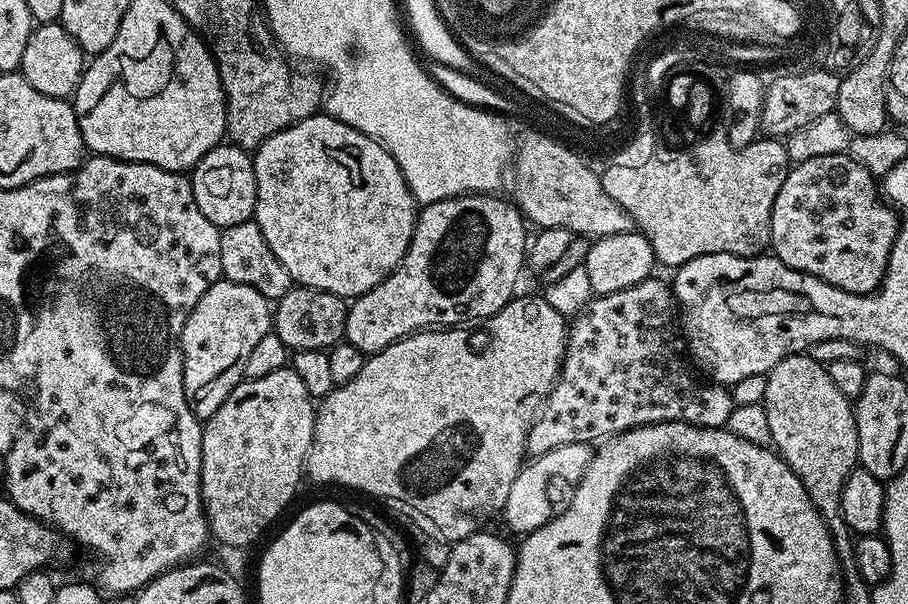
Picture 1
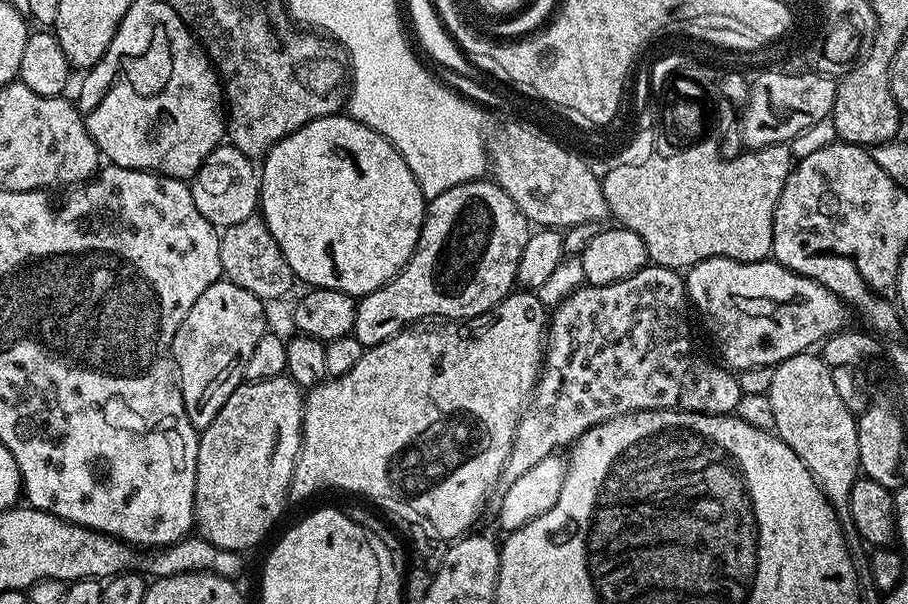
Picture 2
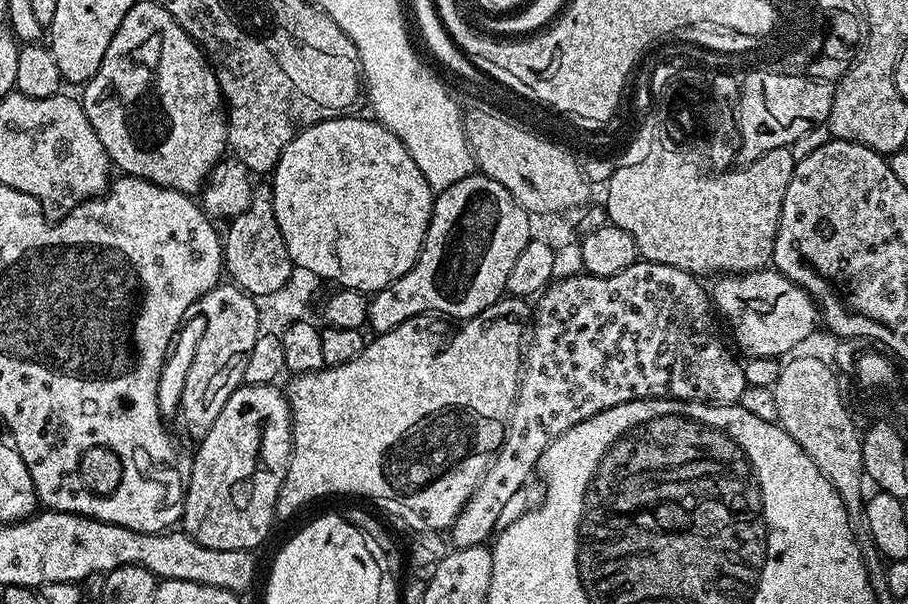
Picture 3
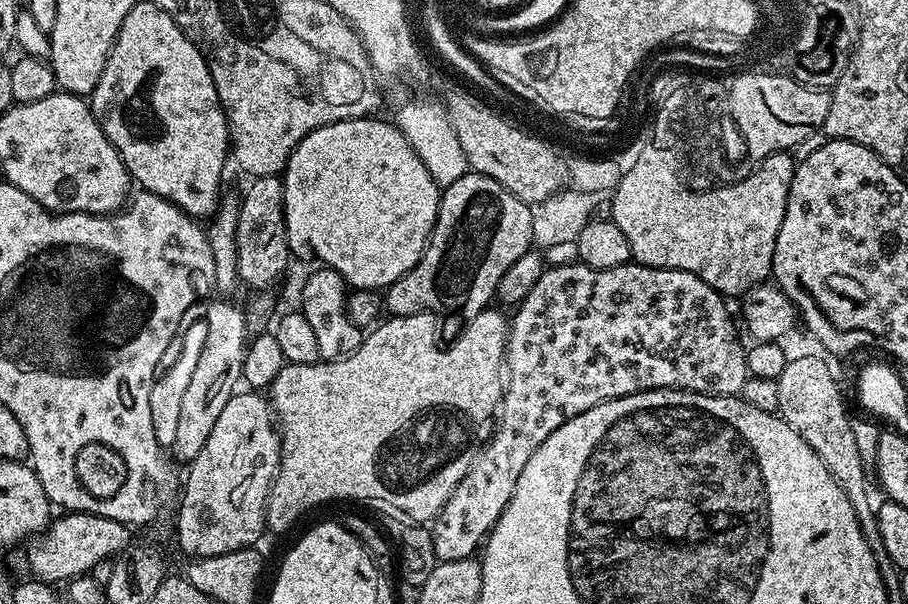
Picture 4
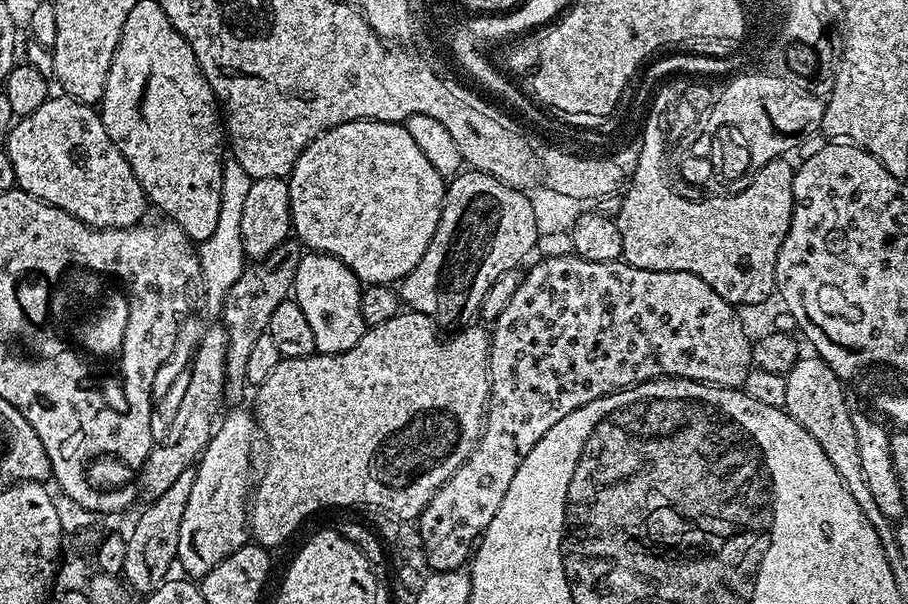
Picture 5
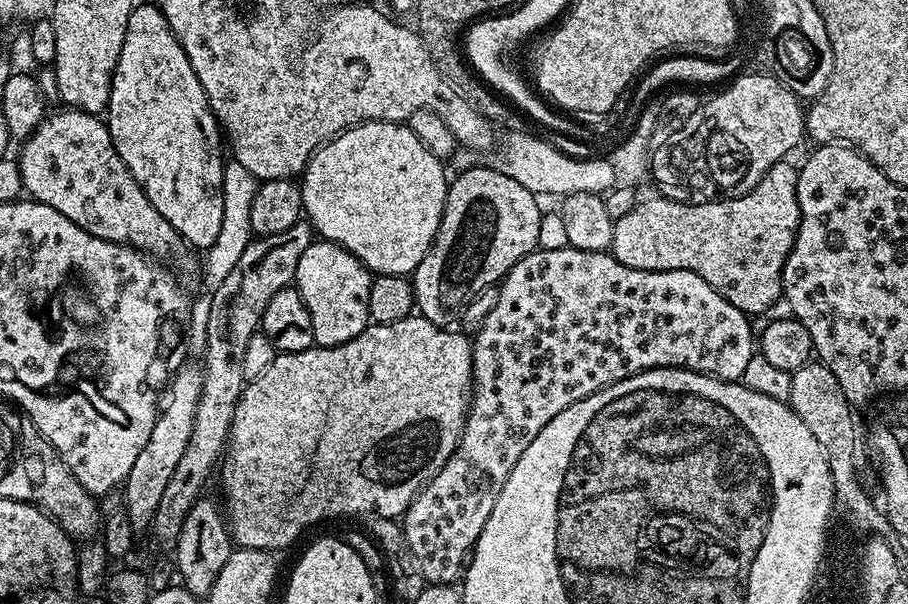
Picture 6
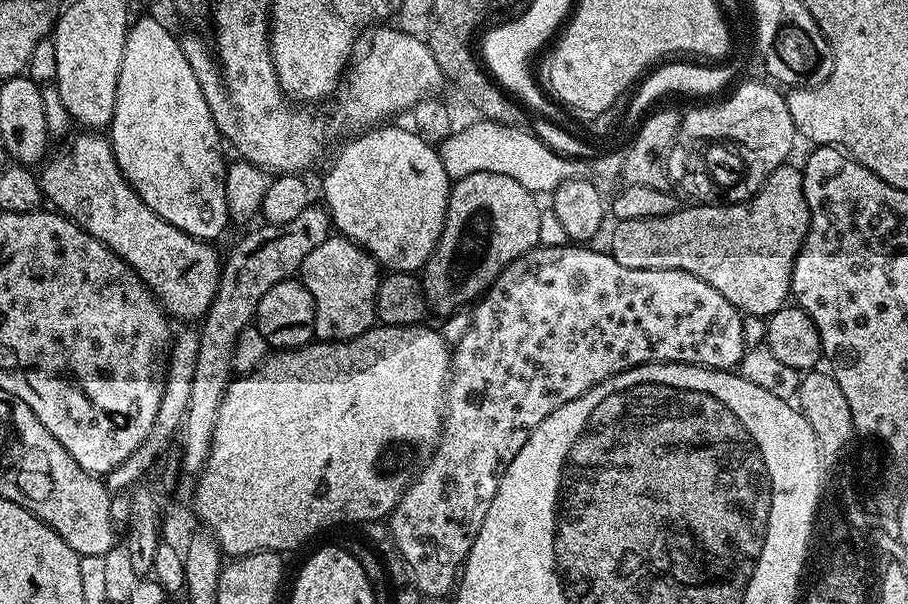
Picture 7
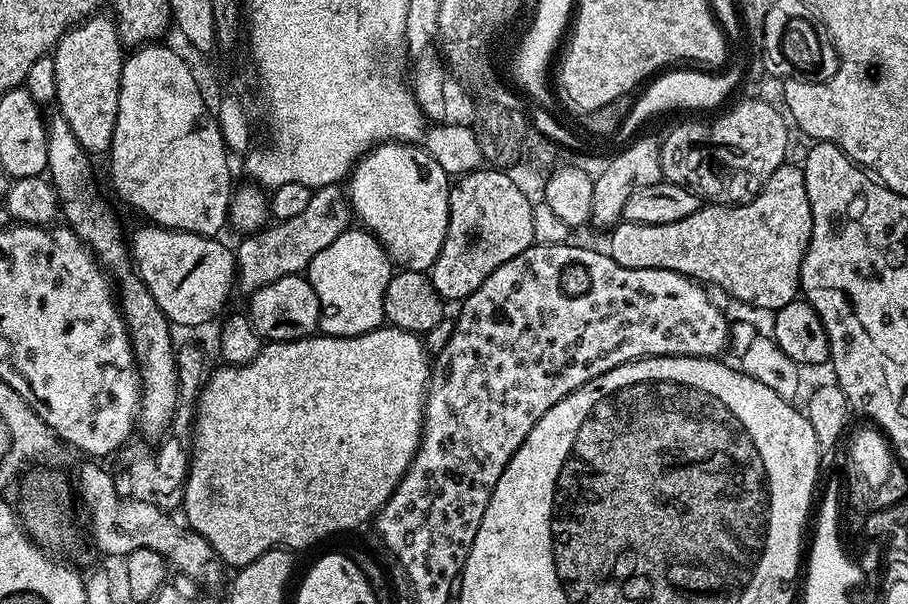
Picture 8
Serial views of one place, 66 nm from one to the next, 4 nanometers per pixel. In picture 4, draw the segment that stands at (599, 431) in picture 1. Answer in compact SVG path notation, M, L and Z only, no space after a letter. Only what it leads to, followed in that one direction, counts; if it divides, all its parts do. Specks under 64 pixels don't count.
M579 262L545 267L538 282L534 283L534 288L526 294L520 304L515 306L510 316L508 340L504 343L506 387L502 392L494 431L481 447L480 454L473 462L466 478L462 478L462 482L458 482L458 486L454 490L454 494L450 494L446 506L442 506L442 510L436 515L435 520L431 521L430 531L437 561L461 560L467 556L475 557L477 555L478 549L485 543L488 533L506 510L506 506L514 494L514 486L518 486L518 477L522 474L522 469L526 467L526 462L530 462L530 454L534 454L534 450L538 450L538 446L542 446L542 442L546 442L546 438L550 438L550 434L554 434L554 430L558 430L558 426L562 426L565 420L598 406L603 400L622 398L655 388L689 388L692 392L704 392L708 396L739 394L743 384L749 378L746 366L746 348L745 345L740 345L740 336L736 333L736 328L732 325L731 318L728 317L728 308L724 304L727 304L725 297L713 290L706 282L702 282L702 278L682 270L648 268L645 264L635 262L613 268L589 268L588 265Z

